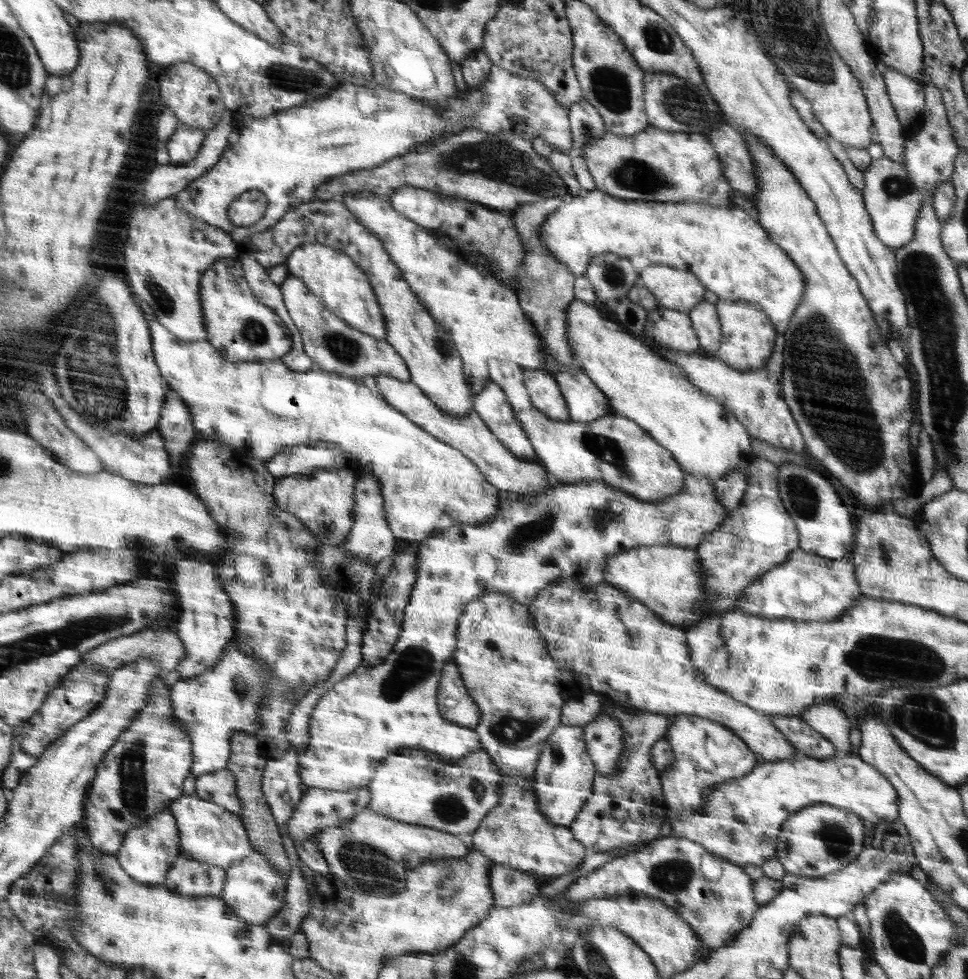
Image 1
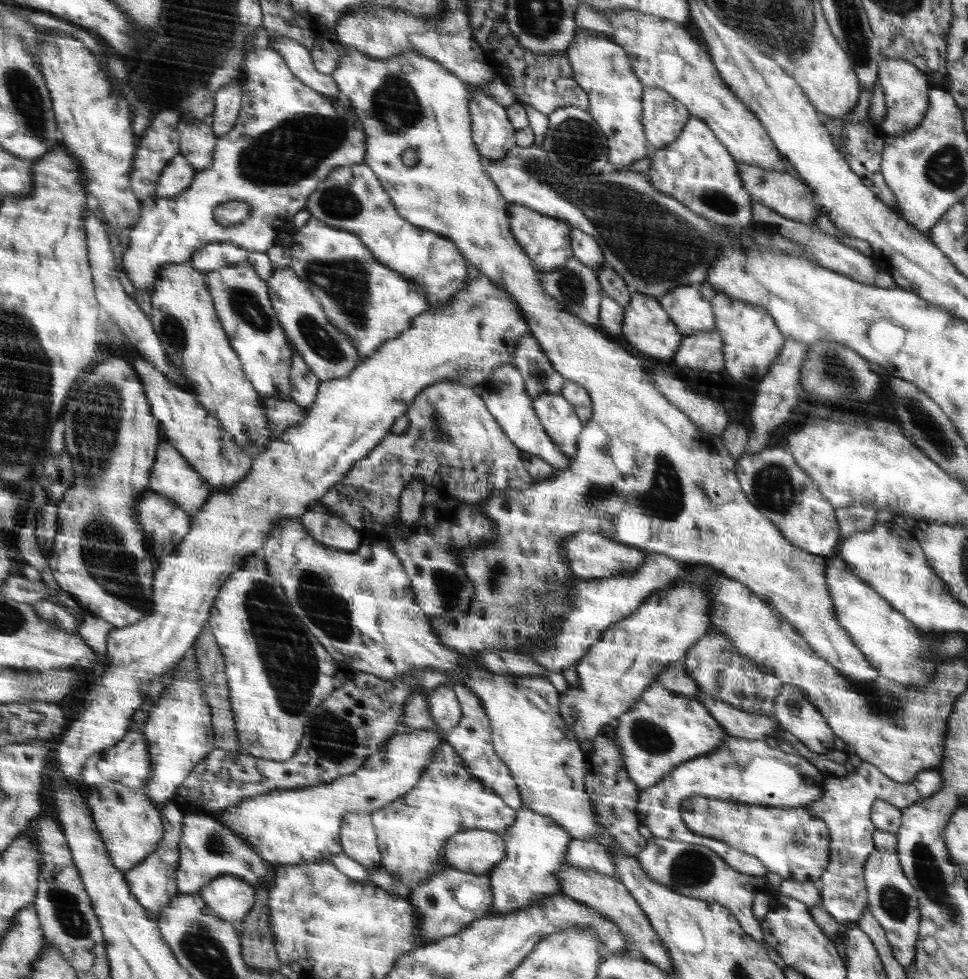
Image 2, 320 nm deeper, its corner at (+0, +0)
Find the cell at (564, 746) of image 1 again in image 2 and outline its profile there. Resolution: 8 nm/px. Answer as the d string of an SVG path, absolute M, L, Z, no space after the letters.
M530 806L518 810L515 825L502 832L506 842L506 856L490 872L494 904L488 915L510 914L529 904L536 904L549 894L563 892L559 870L567 860L572 838L564 826L546 814L538 814Z

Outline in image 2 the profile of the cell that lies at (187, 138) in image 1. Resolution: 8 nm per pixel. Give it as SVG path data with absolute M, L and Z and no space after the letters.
M176 155L161 172L155 191L160 198L173 198L175 194L182 193L191 185L195 178L194 165L186 158L186 155Z

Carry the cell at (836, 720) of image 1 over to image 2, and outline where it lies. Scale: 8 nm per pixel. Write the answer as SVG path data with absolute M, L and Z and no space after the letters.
M784 683L774 704L775 720L810 750L826 754L834 746L832 727L802 688Z

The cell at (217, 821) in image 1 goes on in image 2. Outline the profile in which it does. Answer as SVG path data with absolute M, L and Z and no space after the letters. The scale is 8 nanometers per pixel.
M436 724L435 729L395 733L378 753L372 754L355 773L337 778L328 784L318 784L300 789L274 789L266 794L246 798L239 804L216 813L220 822L232 832L248 841L255 851L269 863L279 865L301 865L314 862L331 862L331 857L342 852L340 833L343 818L348 813L374 813L391 802L411 792L423 776L423 772L435 756L435 752L445 740L445 732Z

